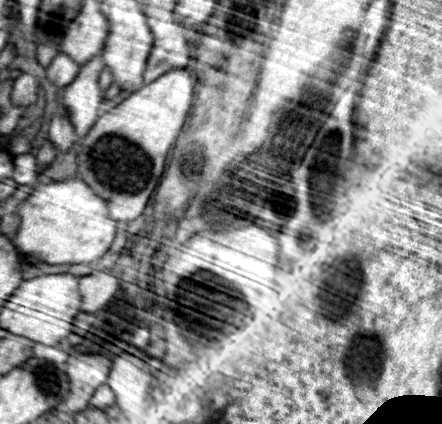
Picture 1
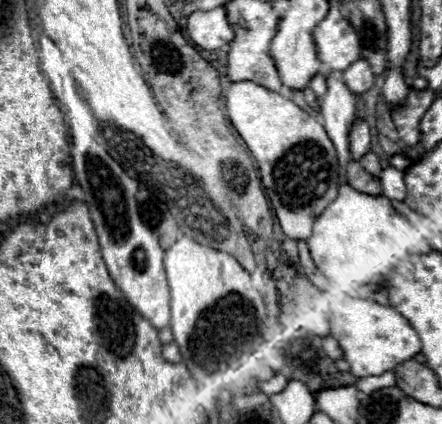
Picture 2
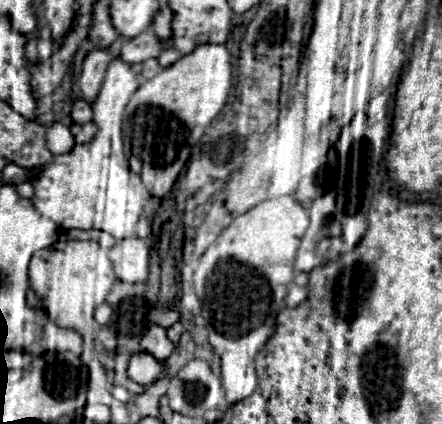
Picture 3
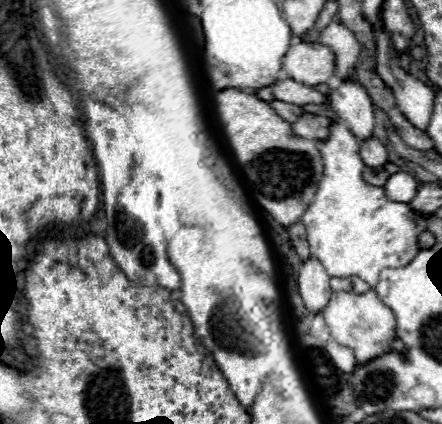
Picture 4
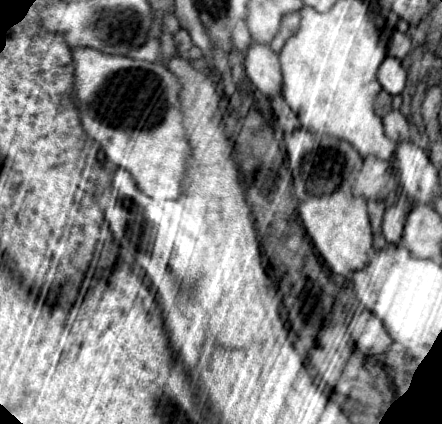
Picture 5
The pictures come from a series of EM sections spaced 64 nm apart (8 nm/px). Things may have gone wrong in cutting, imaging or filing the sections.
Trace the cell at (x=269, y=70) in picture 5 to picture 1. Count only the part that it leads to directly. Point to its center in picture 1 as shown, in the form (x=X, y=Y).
(x=95, y=290)

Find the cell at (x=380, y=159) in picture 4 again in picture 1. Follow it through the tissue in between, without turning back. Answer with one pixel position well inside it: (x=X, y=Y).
(x=48, y=153)

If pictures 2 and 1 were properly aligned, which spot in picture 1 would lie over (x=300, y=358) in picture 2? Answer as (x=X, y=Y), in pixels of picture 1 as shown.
(x=116, y=333)

